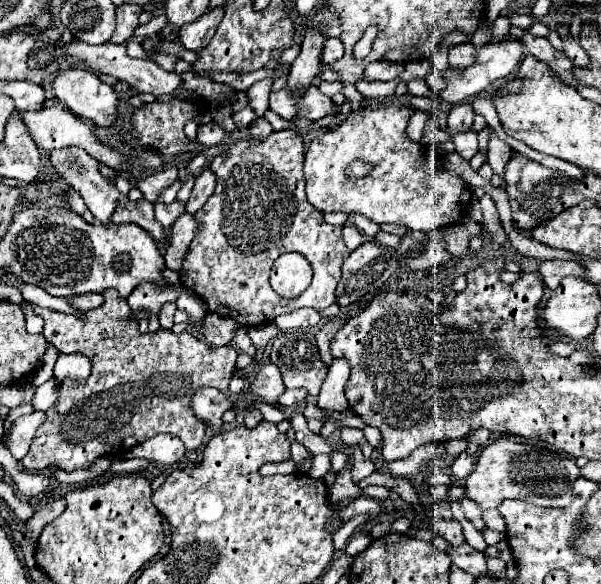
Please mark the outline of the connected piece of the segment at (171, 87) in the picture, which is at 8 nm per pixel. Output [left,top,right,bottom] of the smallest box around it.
[65,41,183,95]

